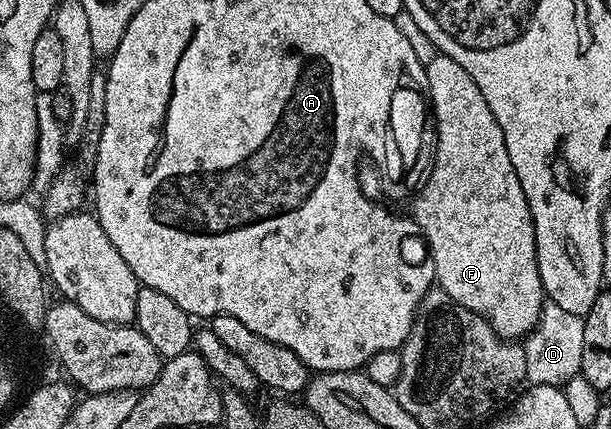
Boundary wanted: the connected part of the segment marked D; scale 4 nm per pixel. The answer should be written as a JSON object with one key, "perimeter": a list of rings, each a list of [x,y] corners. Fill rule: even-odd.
{"perimeter":[[[546,300],[538,324],[524,339],[526,382],[530,386],[565,387],[566,383],[581,375],[580,359],[584,353],[584,317],[567,312],[560,304]]]}

